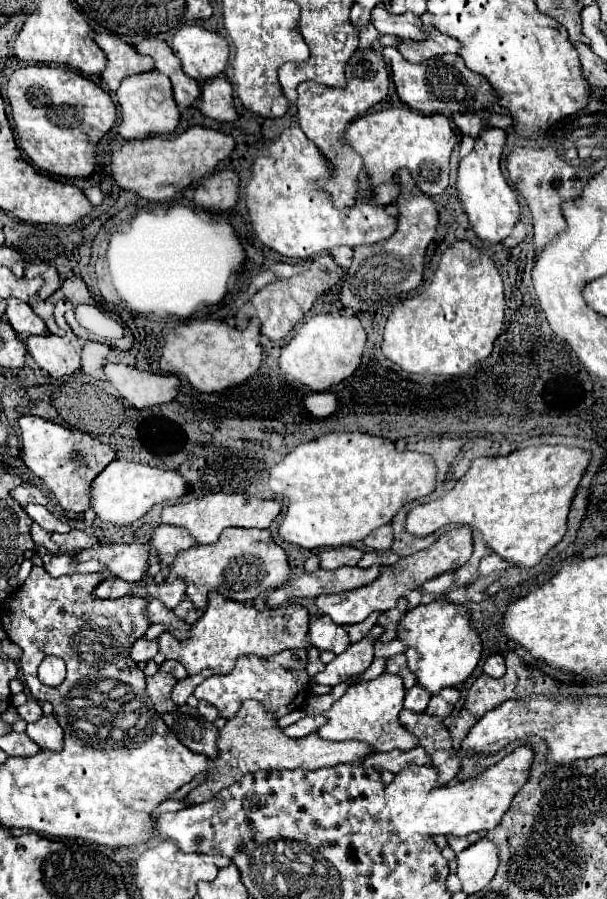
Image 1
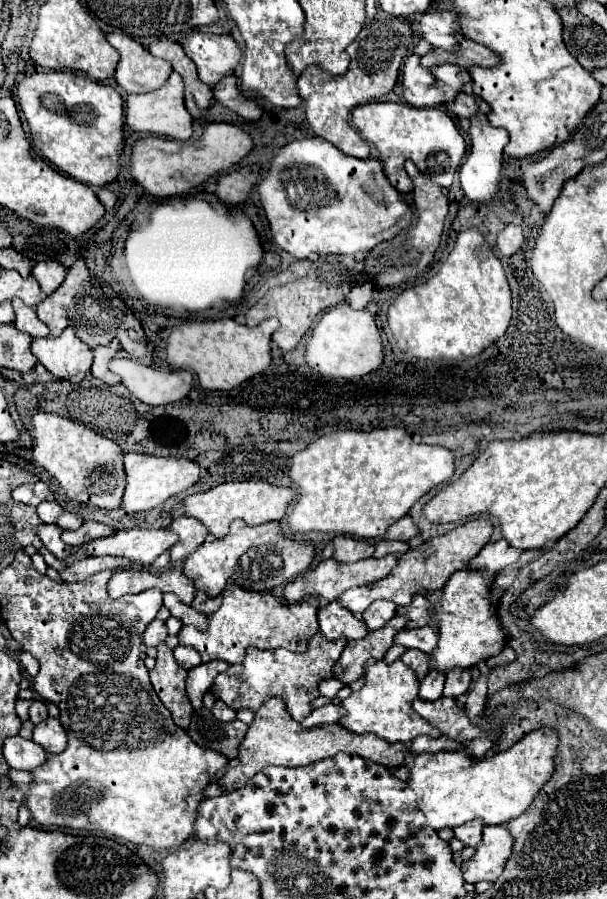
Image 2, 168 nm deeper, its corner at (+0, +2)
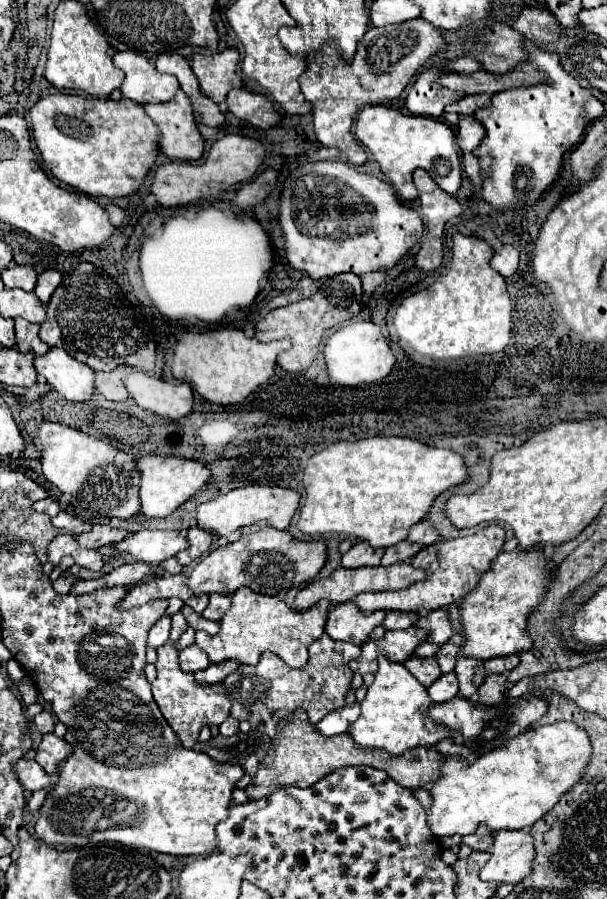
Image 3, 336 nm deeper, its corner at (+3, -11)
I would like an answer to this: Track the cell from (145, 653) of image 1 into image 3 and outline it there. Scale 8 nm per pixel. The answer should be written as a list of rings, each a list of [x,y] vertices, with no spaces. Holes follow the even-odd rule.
[[[161,616],[157,620],[157,624],[149,630],[147,644],[153,646],[153,648],[163,646],[163,642],[167,642],[167,638],[169,638],[169,628],[171,628],[171,618],[169,616]]]

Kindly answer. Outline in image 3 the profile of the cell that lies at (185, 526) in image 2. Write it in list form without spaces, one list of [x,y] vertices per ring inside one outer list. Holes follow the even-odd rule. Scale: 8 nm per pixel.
[[[191,528],[187,532],[187,540],[189,540],[189,548],[185,548],[183,552],[179,552],[175,558],[179,560],[181,566],[187,566],[195,560],[199,560],[203,554],[207,554],[211,542],[213,542],[213,536],[211,532],[207,530],[201,530],[201,528]]]

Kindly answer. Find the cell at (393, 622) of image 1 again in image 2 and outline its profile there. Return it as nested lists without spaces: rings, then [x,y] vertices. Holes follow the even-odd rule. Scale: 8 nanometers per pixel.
[[[416,595],[408,607],[400,607],[398,613],[408,619],[408,625],[404,629],[414,629],[414,627],[428,625],[430,617],[428,617],[426,609],[430,609],[430,601],[422,595]]]

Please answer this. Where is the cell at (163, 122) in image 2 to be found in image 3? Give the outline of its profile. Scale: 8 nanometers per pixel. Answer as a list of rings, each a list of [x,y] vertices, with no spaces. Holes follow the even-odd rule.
[[[183,90],[165,104],[145,104],[145,112],[161,130],[161,152],[169,160],[193,162],[203,156],[205,140],[195,124],[193,108]]]

